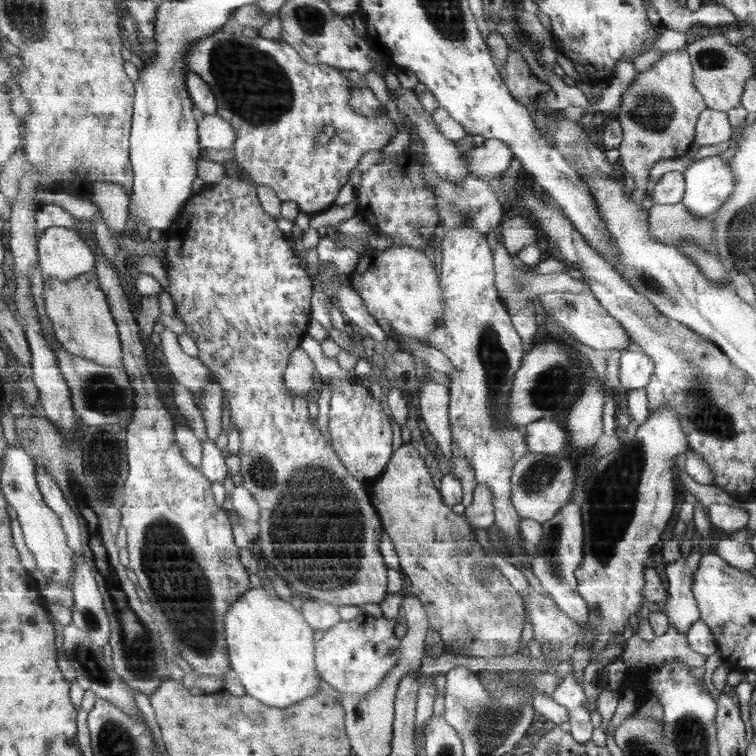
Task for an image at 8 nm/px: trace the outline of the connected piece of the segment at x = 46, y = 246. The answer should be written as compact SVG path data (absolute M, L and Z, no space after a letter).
M53 226L41 235L38 243L40 254L40 271L43 279L57 278L61 281L69 281L83 274L96 270L96 254L83 242L76 229Z

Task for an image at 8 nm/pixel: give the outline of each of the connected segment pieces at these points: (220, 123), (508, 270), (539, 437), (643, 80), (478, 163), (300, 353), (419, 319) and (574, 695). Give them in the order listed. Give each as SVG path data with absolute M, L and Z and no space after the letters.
M204 113L198 125L200 126L201 146L206 150L234 149L238 134L228 120L218 114Z
M497 231L497 245L494 250L494 263L496 266L496 287L500 291L500 297L504 301L507 308L517 310L526 306L528 298L537 297L546 292L572 292L573 294L585 293L589 290L583 280L574 280L563 272L555 272L555 274L536 274L534 271L527 271L526 267L522 267L515 258L509 256L505 245L499 237Z
M539 419L525 425L523 432L528 452L551 455L566 452L568 436L560 423Z
M685 46L663 52L649 68L635 74L613 113L622 128L622 139L616 148L619 151L620 171L633 178L635 183L629 202L642 202L644 199L652 164L682 156L689 148L693 143L698 114L705 107L702 96L692 83L692 66Z
M485 139L482 145L471 149L467 156L471 174L485 180L500 179L510 167L513 157L505 141L499 139Z
M299 348L292 354L284 374L289 390L296 397L308 398L309 390L315 386L315 380L313 380L315 371L316 366L313 359L305 350Z
M393 246L381 251L372 248L365 255L361 255L351 276L351 284L363 298L368 311L375 318L388 320L392 329L391 335L399 334L423 346L431 346L429 338L433 338L433 332L444 317L446 300L441 276L437 274L430 251L411 246Z
M571 672L563 678L549 697L567 710L565 729L570 732L572 740L577 743L590 741L593 728L590 724L590 712L587 710L587 699L582 688L575 683Z

